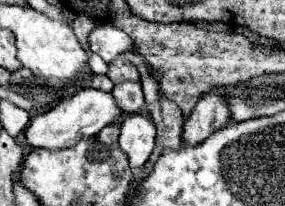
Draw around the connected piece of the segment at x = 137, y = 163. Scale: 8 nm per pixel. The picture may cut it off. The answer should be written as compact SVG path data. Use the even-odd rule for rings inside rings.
M145 113L125 117L121 123L119 147L129 157L129 165L133 169L139 169L147 163L155 147L155 125L151 119L147 119Z

